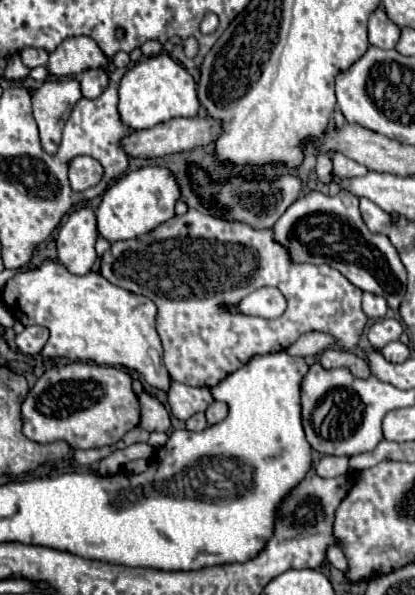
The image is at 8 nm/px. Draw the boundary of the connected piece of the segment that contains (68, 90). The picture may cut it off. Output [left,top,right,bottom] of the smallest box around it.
[31,79,83,155]

